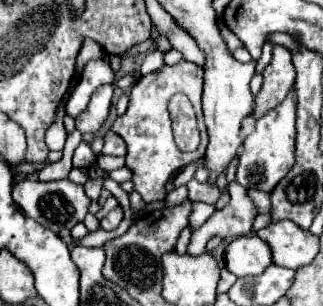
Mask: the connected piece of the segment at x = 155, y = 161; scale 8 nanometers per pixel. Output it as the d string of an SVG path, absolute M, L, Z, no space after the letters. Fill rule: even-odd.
M182 60L176 66L164 66L158 72L152 72L148 76L142 76L130 92L130 104L126 114L118 116L116 122L112 124L114 134L122 136L124 142L128 144L128 154L126 154L126 166L134 172L134 190L140 192L144 202L154 202L166 198L164 184L188 162L204 156L206 146L208 146L208 130L202 118L202 74L204 70L192 62ZM172 94L186 94L196 110L198 116L198 128L202 134L202 142L196 152L182 152L174 144L172 138L172 128L170 128L170 116L168 116L168 100Z

